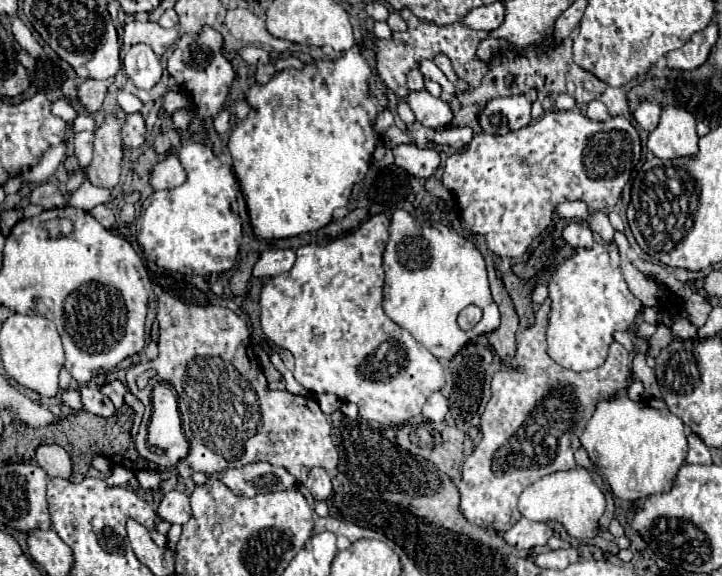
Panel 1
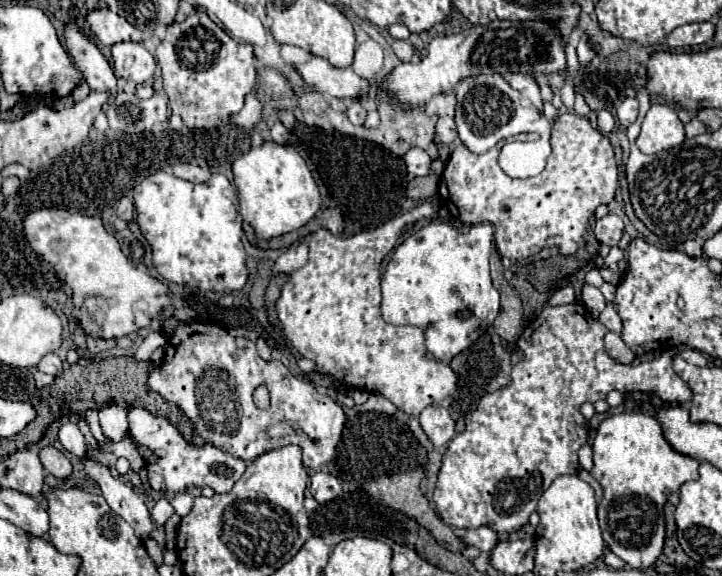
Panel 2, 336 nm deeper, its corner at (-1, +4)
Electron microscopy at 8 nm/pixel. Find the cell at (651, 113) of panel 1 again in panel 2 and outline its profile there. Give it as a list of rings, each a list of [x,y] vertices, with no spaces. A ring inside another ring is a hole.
[[[634,97],[624,99],[622,105],[616,111],[616,117],[618,117],[618,123],[620,125],[624,125],[624,127],[632,125],[636,121],[636,117],[638,117],[638,101]]]

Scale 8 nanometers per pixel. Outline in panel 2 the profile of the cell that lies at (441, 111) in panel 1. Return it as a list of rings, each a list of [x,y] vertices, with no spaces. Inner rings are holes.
[[[310,53],[306,63],[298,63],[294,67],[300,77],[322,95],[338,99],[360,99],[368,95],[368,83],[364,77],[358,77],[350,67],[338,69],[314,53]]]

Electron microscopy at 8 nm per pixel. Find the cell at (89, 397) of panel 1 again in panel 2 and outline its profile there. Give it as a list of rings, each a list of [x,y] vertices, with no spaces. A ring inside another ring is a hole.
[[[48,353],[48,355],[44,355],[40,359],[36,369],[42,371],[42,373],[54,373],[54,375],[58,375],[62,371],[62,361],[60,361],[60,357],[56,353]]]

